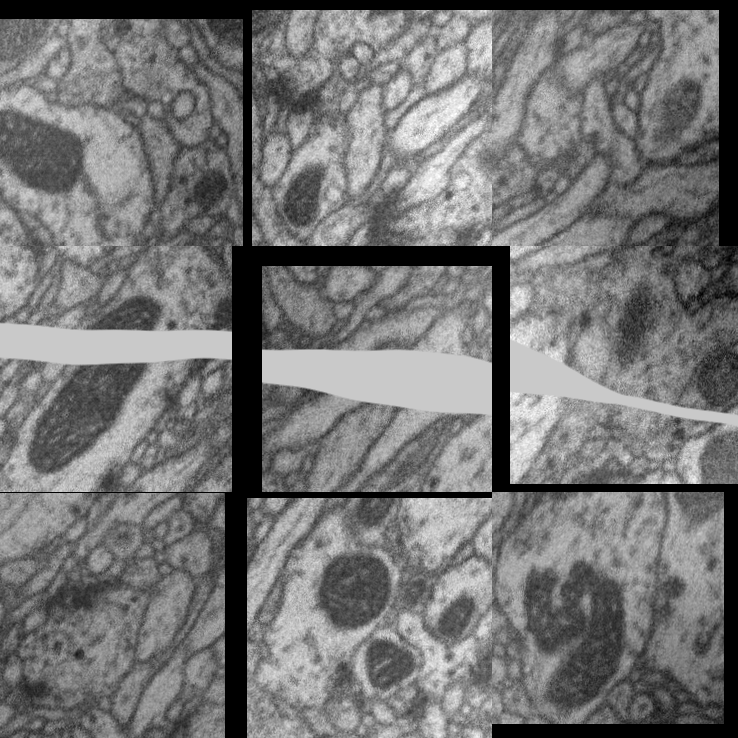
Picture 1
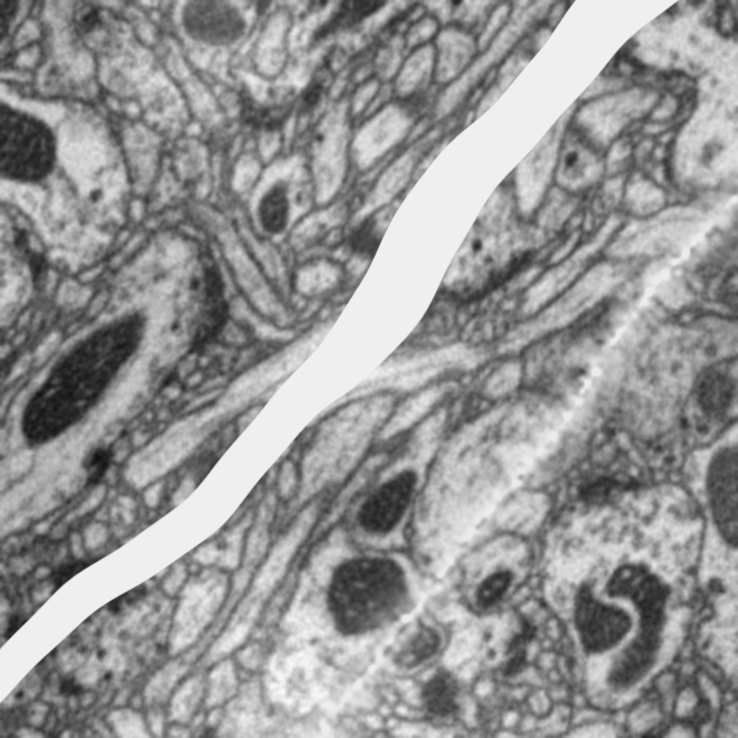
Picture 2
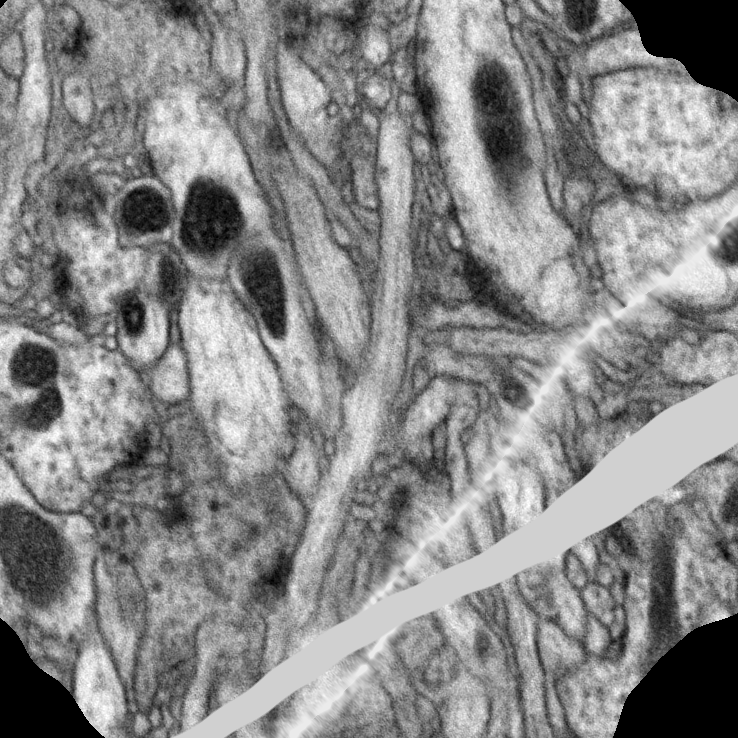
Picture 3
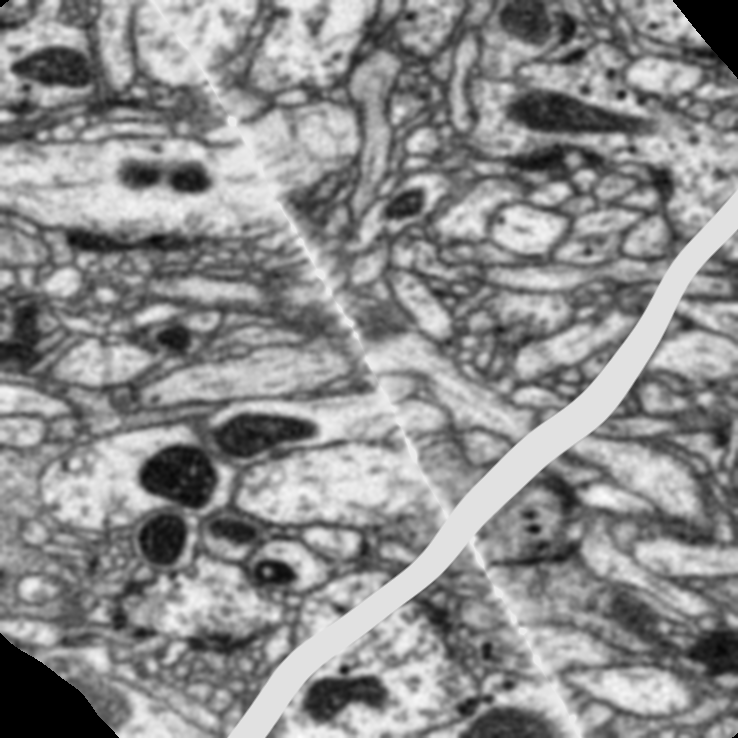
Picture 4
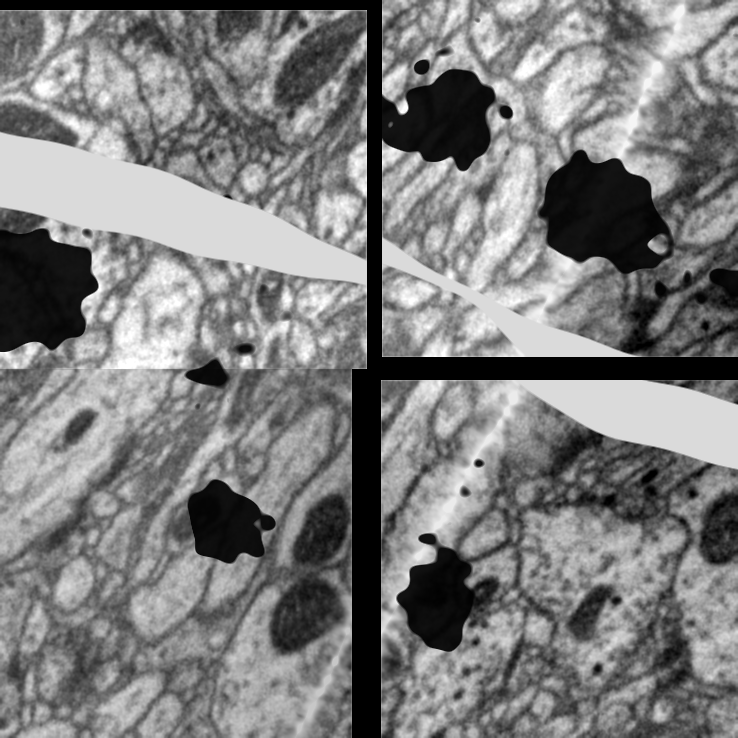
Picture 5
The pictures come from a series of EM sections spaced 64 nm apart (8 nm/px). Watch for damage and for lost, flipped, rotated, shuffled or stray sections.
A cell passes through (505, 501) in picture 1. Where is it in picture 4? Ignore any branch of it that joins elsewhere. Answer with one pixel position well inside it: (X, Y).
(337, 545)

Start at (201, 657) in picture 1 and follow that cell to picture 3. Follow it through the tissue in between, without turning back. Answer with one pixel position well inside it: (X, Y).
(227, 53)

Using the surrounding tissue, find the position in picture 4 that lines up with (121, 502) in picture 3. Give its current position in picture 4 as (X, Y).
(477, 638)

